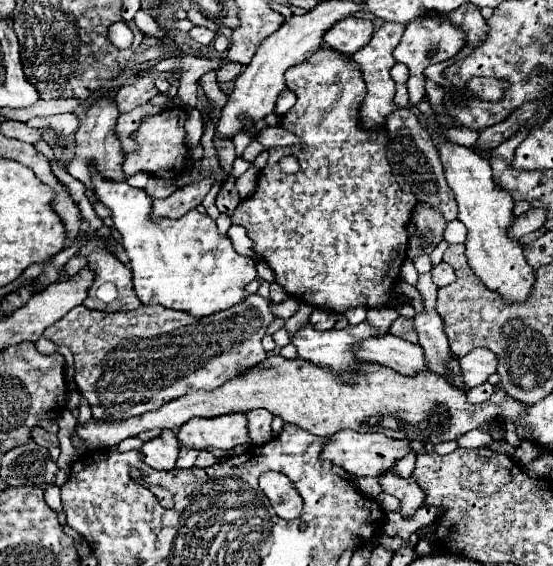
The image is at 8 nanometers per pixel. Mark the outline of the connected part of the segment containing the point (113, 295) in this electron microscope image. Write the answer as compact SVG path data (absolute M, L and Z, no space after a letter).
M92 237L84 247L78 249L78 255L88 261L88 265L90 265L92 271L96 271L96 281L94 281L94 285L92 285L90 291L88 291L88 299L84 301L84 305L86 305L88 309L114 313L114 311L132 311L132 309L138 309L138 307L142 305L140 299L134 295L132 271L130 271L126 265L122 265L122 263L106 249L106 241L104 241L102 237Z

